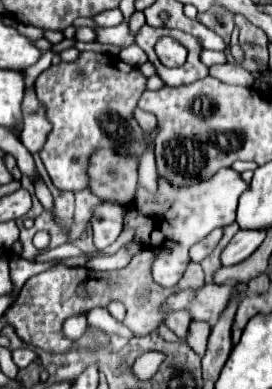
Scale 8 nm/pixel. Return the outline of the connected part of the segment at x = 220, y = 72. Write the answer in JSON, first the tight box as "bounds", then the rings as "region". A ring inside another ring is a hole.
{"bounds":[210,62,254,86],"region":[[[232,62],[210,66],[210,76],[218,78],[226,84],[238,84],[238,86],[252,86],[252,82],[254,82],[254,76],[248,70],[244,70],[238,64],[232,64]]]}

